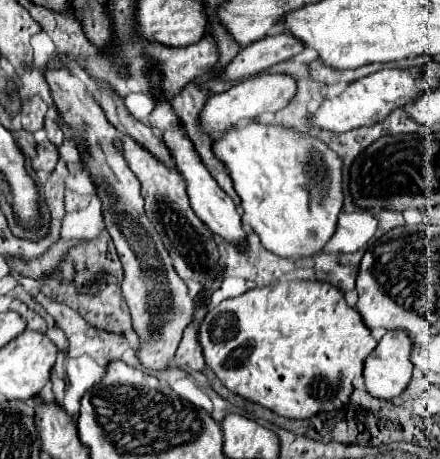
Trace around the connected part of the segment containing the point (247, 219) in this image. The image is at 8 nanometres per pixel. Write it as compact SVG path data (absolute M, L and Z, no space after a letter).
M251 120L245 126L233 126L223 132L223 136L213 142L213 154L225 164L233 180L233 188L241 198L241 222L253 228L263 248L281 258L301 258L321 252L323 246L333 238L337 230L337 218L343 210L343 158L327 148L325 142L289 126L273 126Z

